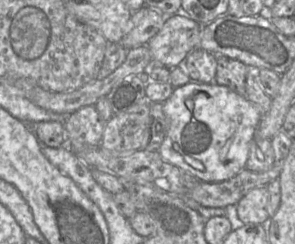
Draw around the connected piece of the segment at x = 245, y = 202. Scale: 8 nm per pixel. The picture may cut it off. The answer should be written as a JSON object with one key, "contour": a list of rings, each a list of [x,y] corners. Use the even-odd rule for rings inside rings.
{"contour":[[[266,186],[251,189],[236,204],[238,218],[244,224],[266,225],[269,220],[268,200]]]}

